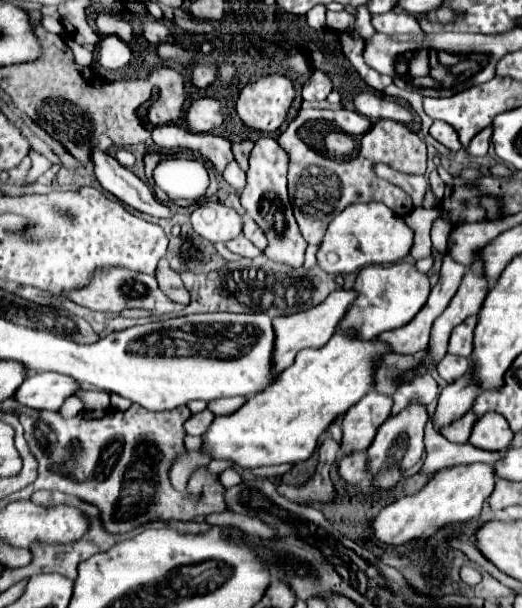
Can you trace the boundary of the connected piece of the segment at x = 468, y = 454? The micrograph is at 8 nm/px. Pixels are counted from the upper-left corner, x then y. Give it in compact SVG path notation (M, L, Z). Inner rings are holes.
M428 417L426 423L426 463L422 465L422 473L428 477L440 469L454 467L454 465L464 465L464 463L496 463L500 459L500 451L480 451L478 447L472 447L472 443L450 443L444 439L434 427L432 427L432 417Z

